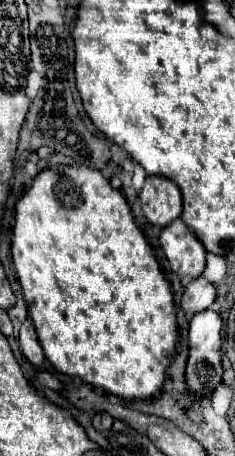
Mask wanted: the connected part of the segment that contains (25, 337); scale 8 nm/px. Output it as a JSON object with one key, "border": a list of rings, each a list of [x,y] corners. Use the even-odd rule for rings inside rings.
{"border":[[[26,319],[22,323],[18,339],[20,339],[20,347],[22,347],[22,353],[26,355],[26,359],[30,363],[34,363],[34,365],[42,365],[44,351],[42,351],[40,343],[38,343],[38,335],[36,335],[36,329],[34,329],[34,325],[32,325],[30,319]]]}

